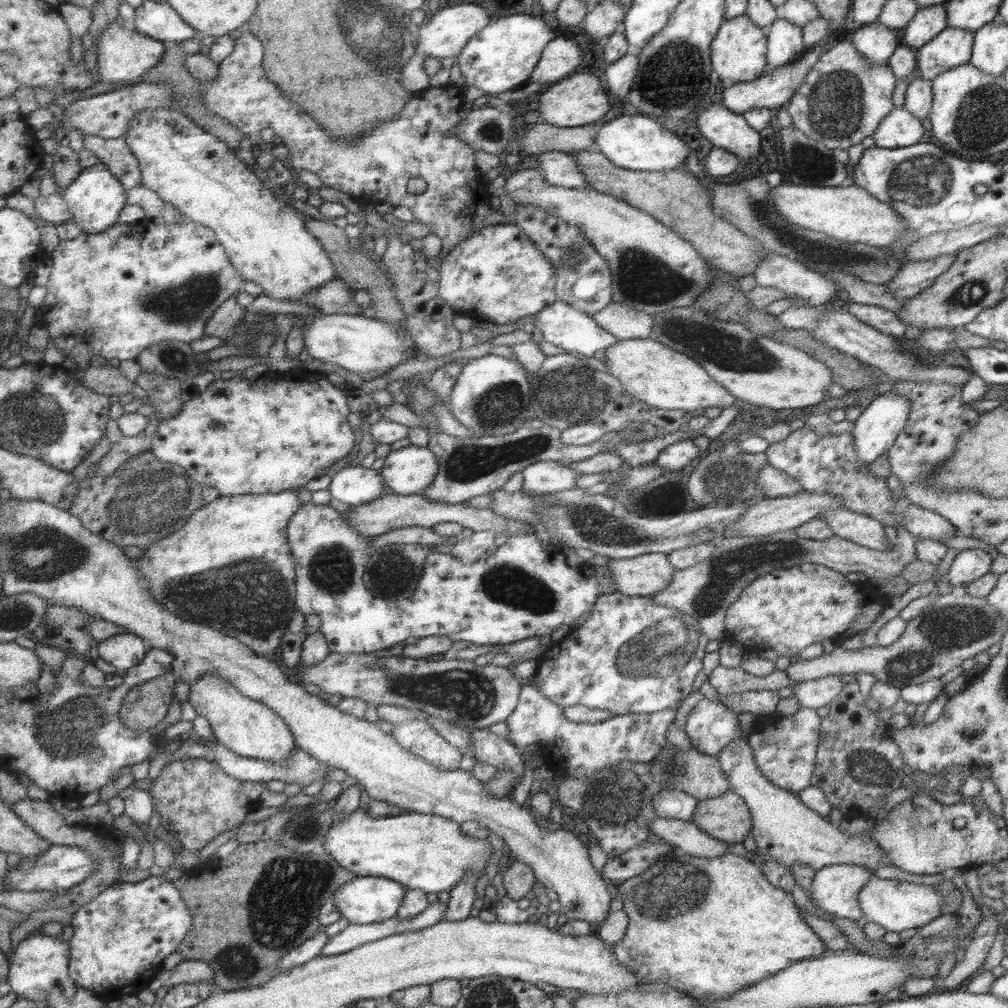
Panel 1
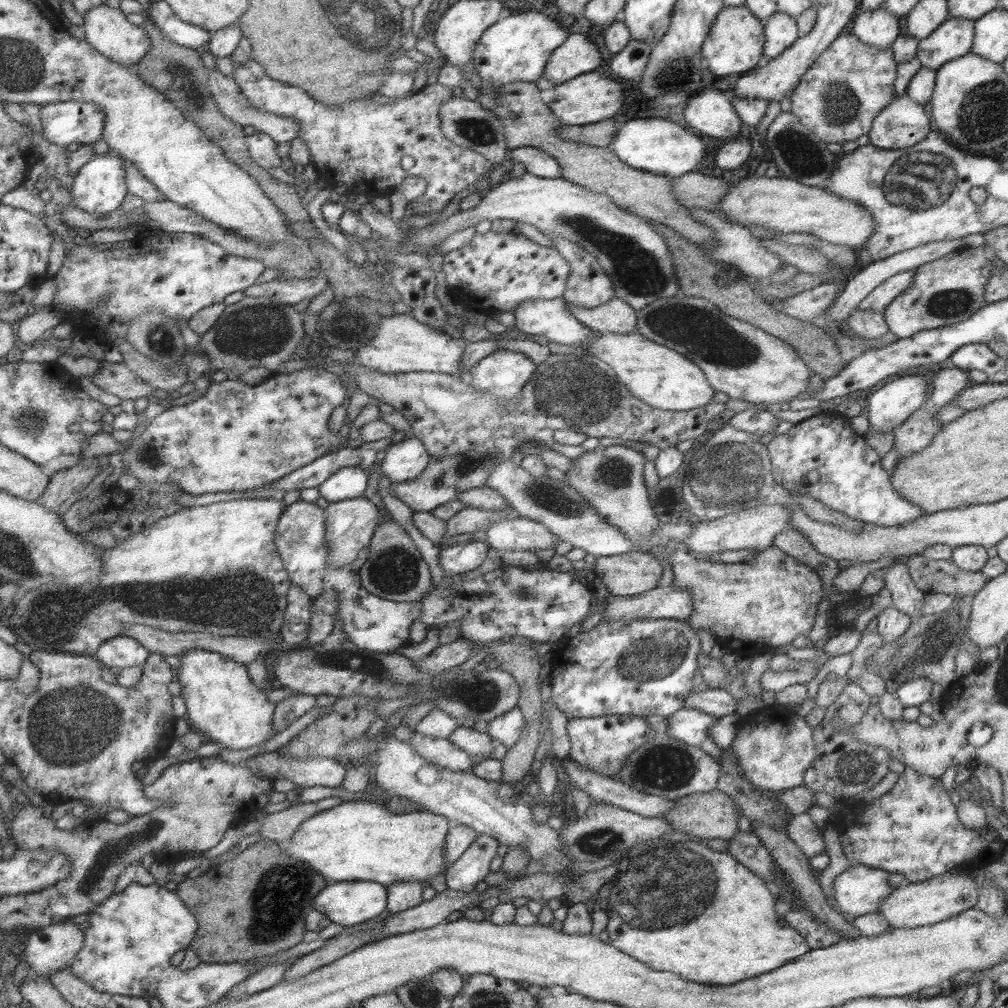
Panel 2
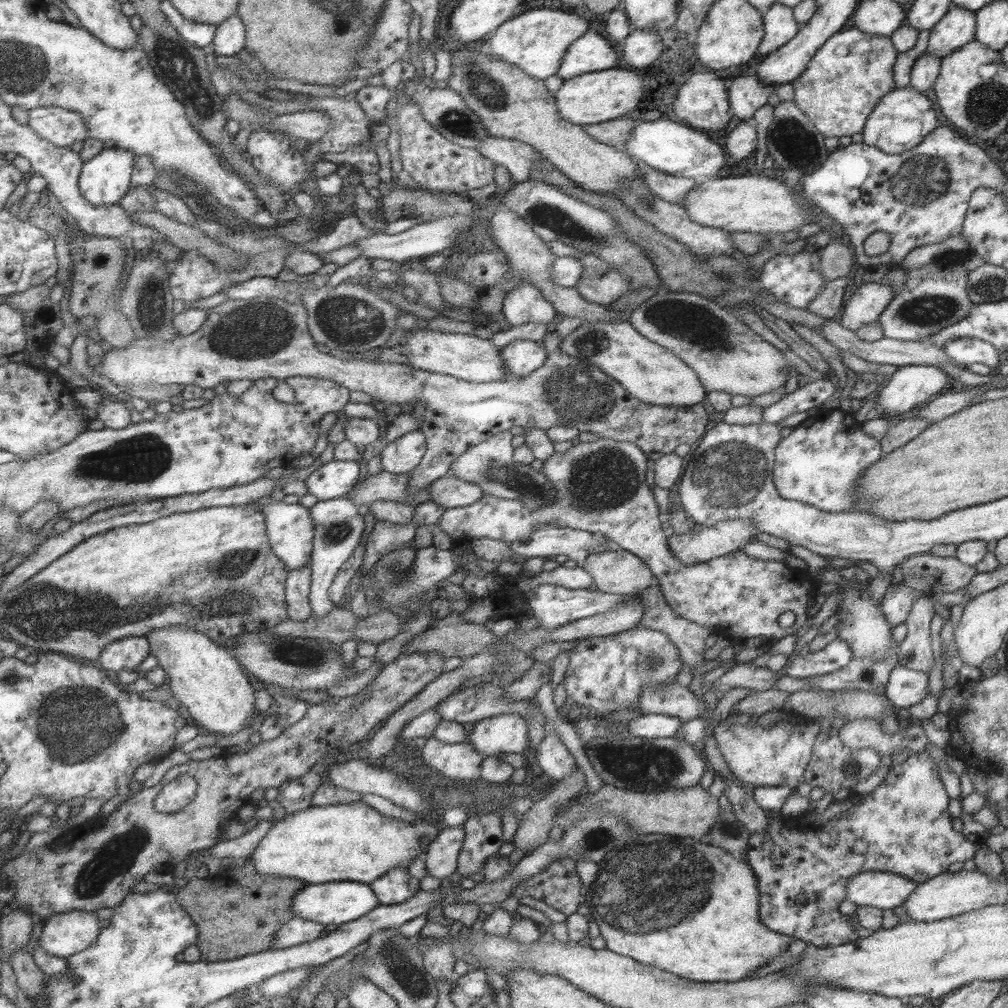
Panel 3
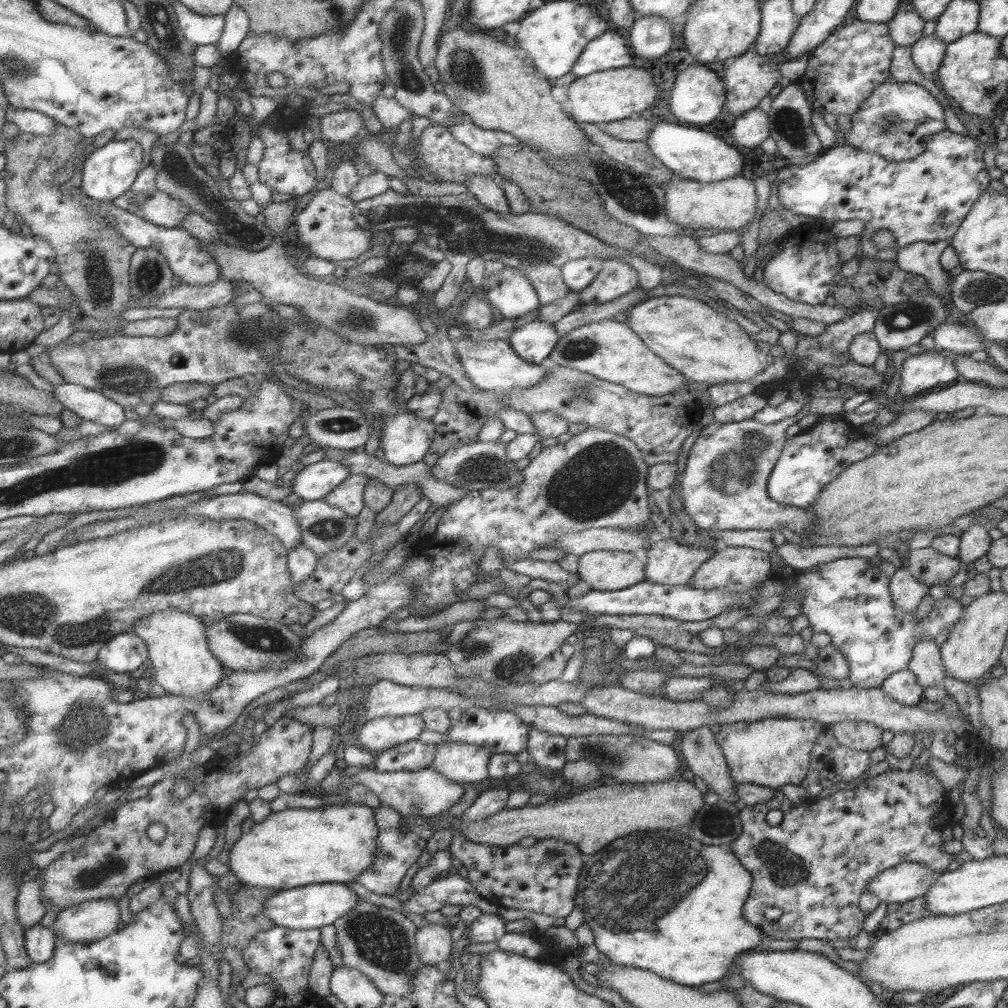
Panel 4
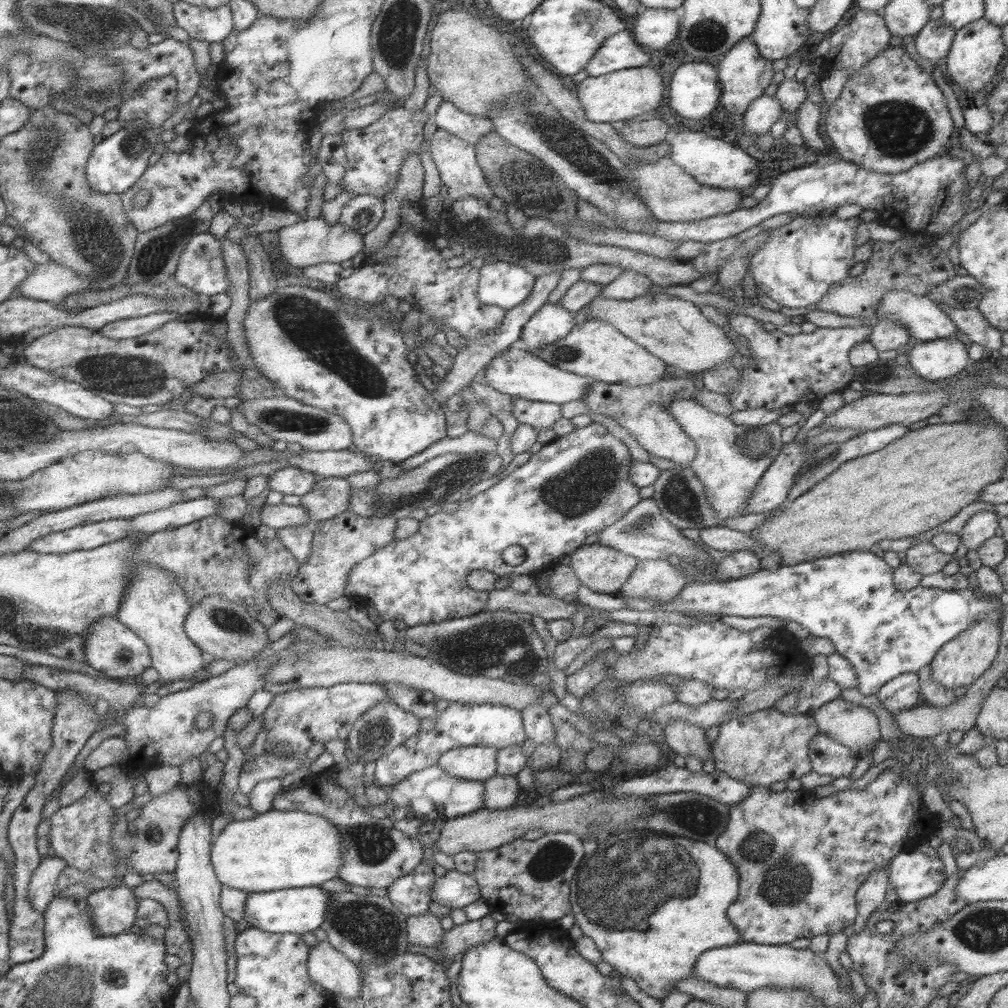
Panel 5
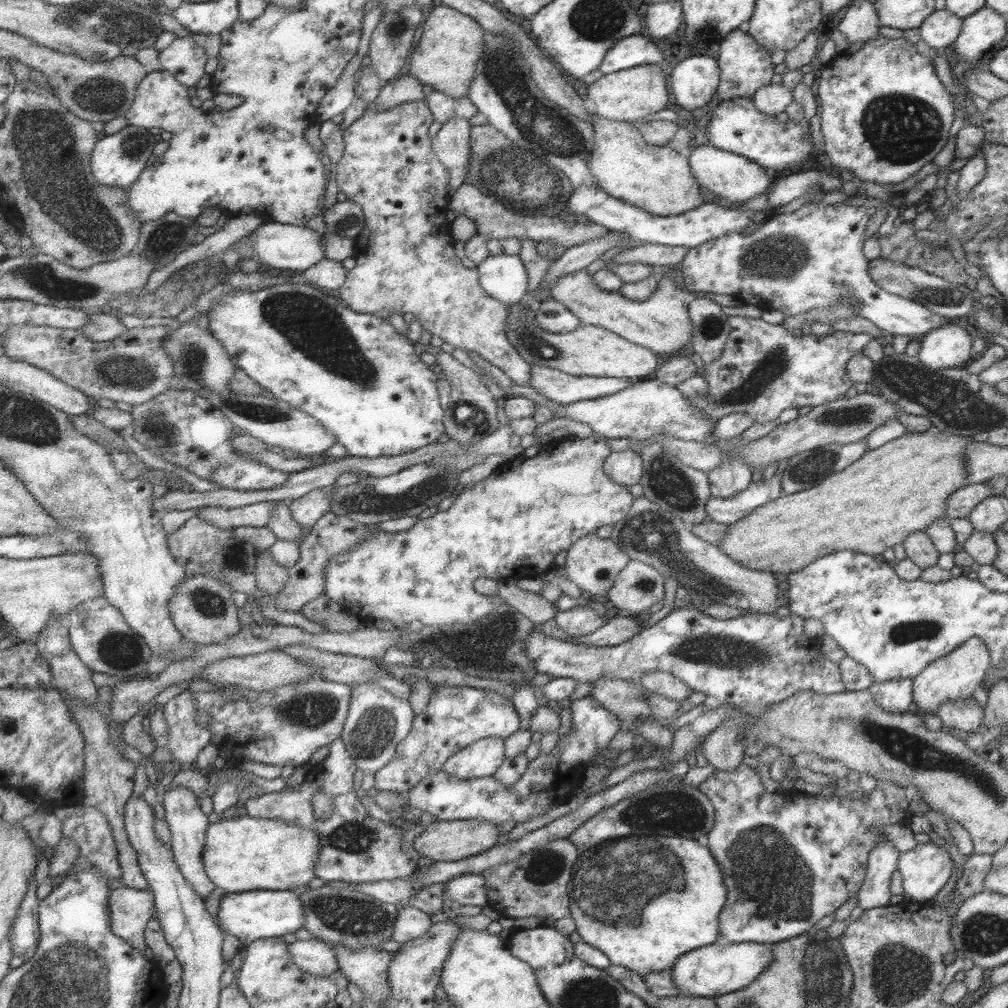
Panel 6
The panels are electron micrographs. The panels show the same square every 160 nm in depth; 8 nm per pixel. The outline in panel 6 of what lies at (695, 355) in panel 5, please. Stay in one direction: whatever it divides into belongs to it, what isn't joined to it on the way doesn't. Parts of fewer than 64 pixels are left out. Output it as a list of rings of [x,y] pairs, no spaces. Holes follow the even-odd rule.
[[[586,268],[576,270],[551,282],[549,295],[553,301],[563,304],[571,314],[574,314],[581,325],[600,326],[657,355],[672,356],[671,354],[675,354],[690,343],[691,325],[687,304],[697,297],[693,292],[683,292],[674,282],[671,282],[669,273],[657,277],[655,291],[643,301],[623,298],[617,291],[599,290],[591,282],[591,278],[592,275]]]

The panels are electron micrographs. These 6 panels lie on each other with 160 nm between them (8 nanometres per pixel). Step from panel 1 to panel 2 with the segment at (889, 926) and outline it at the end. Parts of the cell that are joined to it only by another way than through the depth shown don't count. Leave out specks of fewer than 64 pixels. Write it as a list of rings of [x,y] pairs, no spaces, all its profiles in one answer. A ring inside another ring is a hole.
[[[951,872],[921,882],[904,882],[879,903],[877,912],[886,919],[891,928],[929,926],[974,907],[978,897],[976,886],[975,881],[967,875],[952,875]]]

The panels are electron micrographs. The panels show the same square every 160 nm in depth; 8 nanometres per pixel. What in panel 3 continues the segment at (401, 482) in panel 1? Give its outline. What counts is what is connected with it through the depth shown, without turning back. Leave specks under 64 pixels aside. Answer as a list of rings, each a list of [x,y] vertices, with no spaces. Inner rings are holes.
[[[422,428],[388,442],[379,455],[382,470],[391,474],[403,474],[413,470],[426,449],[425,438],[421,432]]]

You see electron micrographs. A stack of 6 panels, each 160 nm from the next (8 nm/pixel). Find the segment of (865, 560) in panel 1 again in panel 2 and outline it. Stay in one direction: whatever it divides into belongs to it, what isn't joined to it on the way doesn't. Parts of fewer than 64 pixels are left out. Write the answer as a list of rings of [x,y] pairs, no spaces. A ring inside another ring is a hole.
[[[905,563],[886,567],[884,588],[890,591],[892,607],[910,618],[920,615],[926,593],[915,586]],[[669,585],[653,587],[631,596],[609,595],[605,608],[601,612],[602,619],[609,621],[633,621],[636,618],[674,618],[686,620],[692,611],[690,594],[686,588]]]

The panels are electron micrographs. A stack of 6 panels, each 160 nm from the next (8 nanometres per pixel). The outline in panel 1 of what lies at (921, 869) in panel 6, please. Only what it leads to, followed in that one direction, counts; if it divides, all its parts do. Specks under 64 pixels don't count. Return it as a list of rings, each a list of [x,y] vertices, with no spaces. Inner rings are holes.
[[[834,864],[817,869],[811,883],[811,902],[837,918],[856,921],[863,918],[857,895],[864,884],[876,874],[866,866]]]

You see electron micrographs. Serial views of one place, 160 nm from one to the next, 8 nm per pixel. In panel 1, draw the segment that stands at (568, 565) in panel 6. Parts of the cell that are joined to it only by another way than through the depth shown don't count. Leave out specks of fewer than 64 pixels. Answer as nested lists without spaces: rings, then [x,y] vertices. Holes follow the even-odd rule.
[[[663,553],[640,554],[633,558],[609,558],[606,564],[615,591],[627,596],[649,597],[671,582],[674,568]]]

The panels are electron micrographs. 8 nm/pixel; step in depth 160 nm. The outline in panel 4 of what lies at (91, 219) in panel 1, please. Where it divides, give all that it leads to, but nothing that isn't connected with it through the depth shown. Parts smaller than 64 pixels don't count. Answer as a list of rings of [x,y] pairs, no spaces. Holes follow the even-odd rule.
[[[127,138],[124,140],[111,139],[105,146],[92,150],[84,160],[81,170],[80,190],[88,198],[97,201],[112,201],[124,194],[140,172],[143,160],[143,150],[139,142]]]

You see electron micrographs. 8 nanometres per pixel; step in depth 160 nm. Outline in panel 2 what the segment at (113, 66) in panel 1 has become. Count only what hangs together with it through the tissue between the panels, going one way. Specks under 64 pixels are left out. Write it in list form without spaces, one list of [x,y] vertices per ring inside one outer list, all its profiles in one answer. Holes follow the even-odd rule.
[[[105,4],[88,8],[83,14],[82,29],[85,40],[100,54],[110,61],[119,63],[124,67],[133,67],[136,62],[147,52],[150,40],[140,25],[133,25],[125,19],[119,9],[107,7]]]

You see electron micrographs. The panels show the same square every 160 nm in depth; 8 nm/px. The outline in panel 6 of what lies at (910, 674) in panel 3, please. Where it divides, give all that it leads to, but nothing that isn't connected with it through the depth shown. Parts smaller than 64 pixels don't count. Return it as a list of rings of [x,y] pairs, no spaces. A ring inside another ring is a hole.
[[[895,679],[872,684],[866,689],[882,710],[893,713],[907,713],[913,702],[913,680]]]

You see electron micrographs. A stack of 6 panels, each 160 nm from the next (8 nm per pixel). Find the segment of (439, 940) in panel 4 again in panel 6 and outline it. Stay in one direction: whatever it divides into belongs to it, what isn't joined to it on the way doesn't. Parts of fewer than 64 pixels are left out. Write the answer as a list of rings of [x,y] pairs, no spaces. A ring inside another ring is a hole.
[[[411,907],[398,910],[392,931],[391,940],[404,943],[421,936],[432,924],[430,916]]]

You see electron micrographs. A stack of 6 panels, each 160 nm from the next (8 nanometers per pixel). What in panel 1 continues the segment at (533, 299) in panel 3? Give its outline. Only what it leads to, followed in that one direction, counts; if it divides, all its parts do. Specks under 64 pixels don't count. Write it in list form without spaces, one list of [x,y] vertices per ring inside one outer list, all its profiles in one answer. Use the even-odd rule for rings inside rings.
[[[556,300],[550,306],[545,306],[540,311],[537,311],[532,322],[534,328],[538,328],[542,334],[542,340],[550,342],[567,353],[579,353],[586,358],[591,358],[597,350],[606,350],[609,345],[612,345],[617,338],[605,332],[590,315],[577,310],[576,307],[567,306],[565,302]]]

